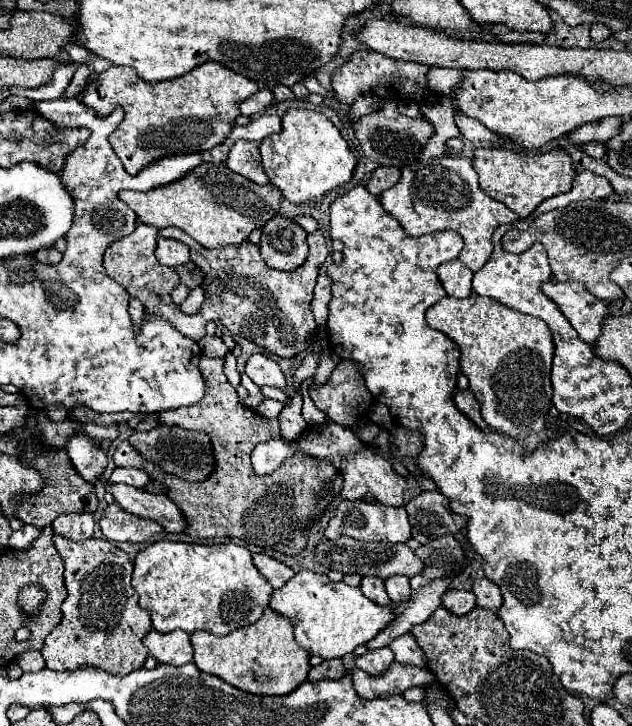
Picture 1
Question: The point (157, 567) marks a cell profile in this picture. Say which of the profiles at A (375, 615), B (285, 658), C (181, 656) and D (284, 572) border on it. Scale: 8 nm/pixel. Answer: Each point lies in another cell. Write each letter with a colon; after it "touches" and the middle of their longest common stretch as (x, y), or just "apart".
A: touches (269, 597)
B: touches (233, 631)
C: touches (171, 631)
D: touches (261, 573)

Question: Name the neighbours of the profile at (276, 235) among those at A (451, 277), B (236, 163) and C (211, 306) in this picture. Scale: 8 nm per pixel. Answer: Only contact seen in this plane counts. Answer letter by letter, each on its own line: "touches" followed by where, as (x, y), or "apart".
A: apart
B: apart
C: touches (289, 269)

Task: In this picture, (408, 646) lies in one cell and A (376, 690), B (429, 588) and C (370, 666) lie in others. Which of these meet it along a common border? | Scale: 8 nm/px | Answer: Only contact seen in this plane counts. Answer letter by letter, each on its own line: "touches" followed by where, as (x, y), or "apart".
A: touches (409, 664)
B: touches (397, 637)
C: touches (392, 652)

